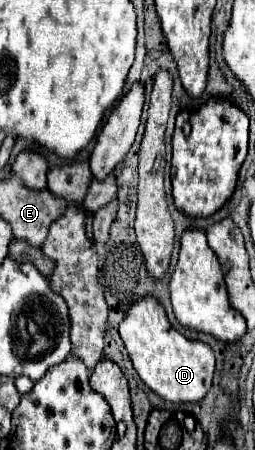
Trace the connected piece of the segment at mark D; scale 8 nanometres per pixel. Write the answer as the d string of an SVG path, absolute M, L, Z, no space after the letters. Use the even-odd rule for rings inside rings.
M144 298L128 310L128 316L120 324L120 336L140 380L162 400L172 404L198 404L206 398L212 388L214 352L208 344L186 340L176 332L156 298Z

